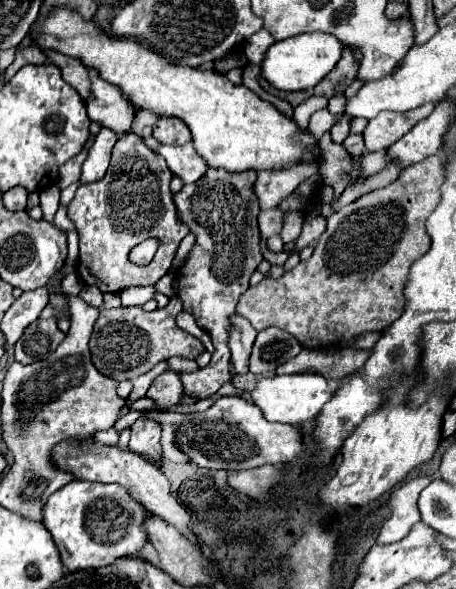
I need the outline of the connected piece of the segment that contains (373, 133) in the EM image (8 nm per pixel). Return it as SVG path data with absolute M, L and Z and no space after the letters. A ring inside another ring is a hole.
M424 104L422 108L414 108L414 112L380 112L374 120L368 122L364 130L366 150L376 152L390 148L398 142L406 132L410 132L422 118L430 116L434 104Z

